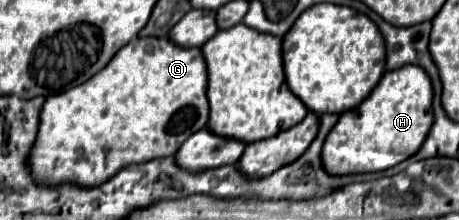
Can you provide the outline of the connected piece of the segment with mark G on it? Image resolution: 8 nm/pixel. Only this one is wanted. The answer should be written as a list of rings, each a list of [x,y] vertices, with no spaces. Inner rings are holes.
[[[136,37],[124,45],[112,61],[84,85],[76,85],[64,93],[44,101],[40,111],[40,127],[28,155],[28,169],[36,185],[58,187],[64,183],[78,187],[96,187],[114,177],[132,163],[144,163],[158,157],[170,157],[180,145],[204,129],[208,123],[206,69],[200,49],[182,49],[168,39]]]

